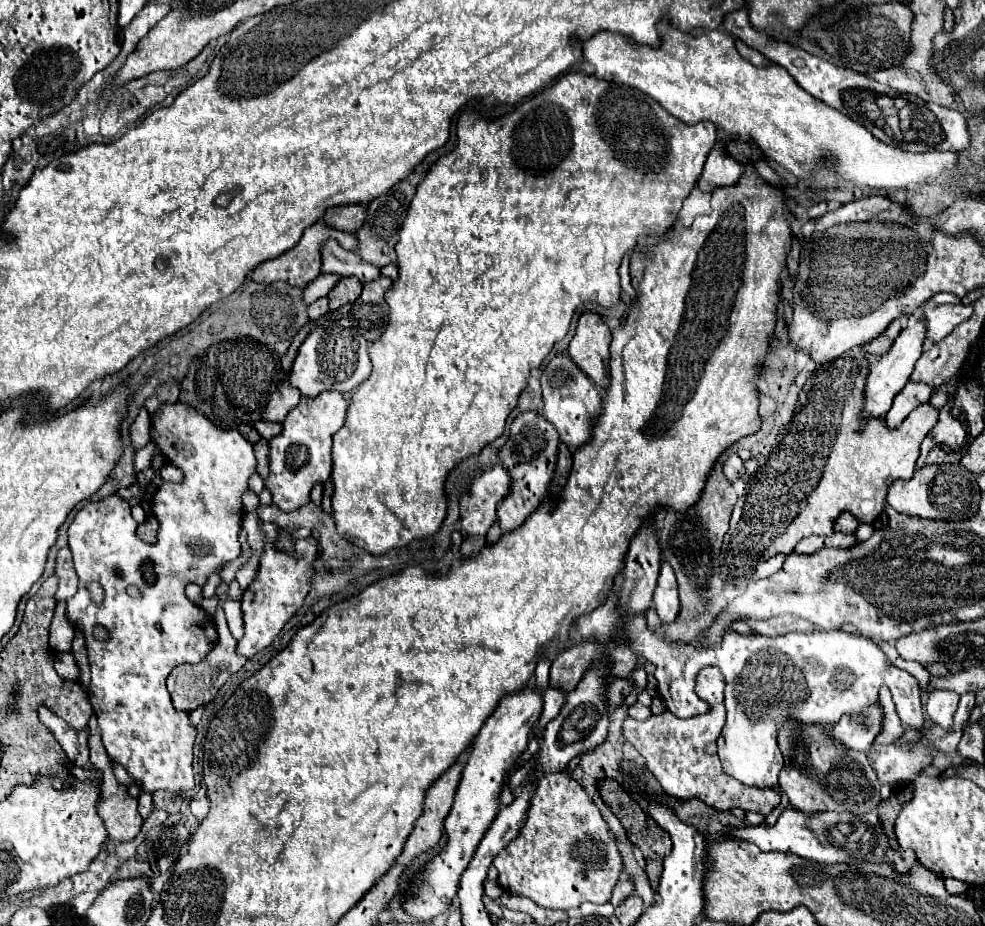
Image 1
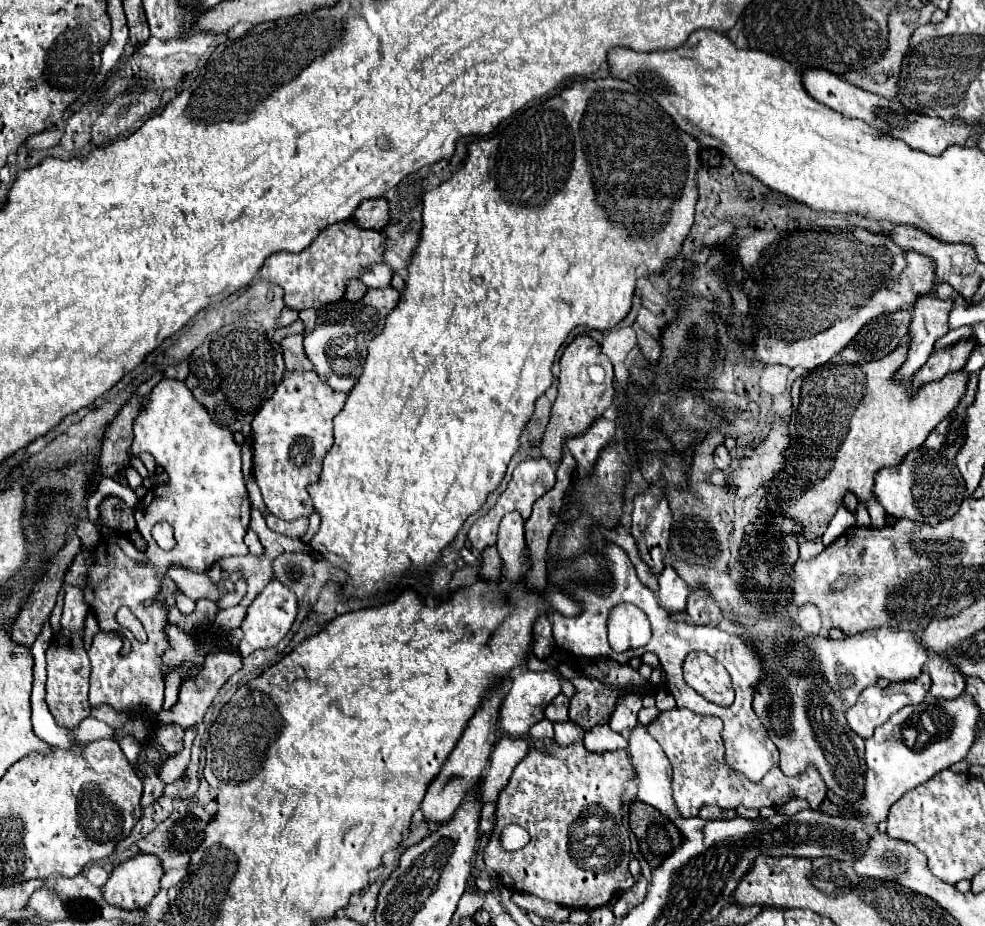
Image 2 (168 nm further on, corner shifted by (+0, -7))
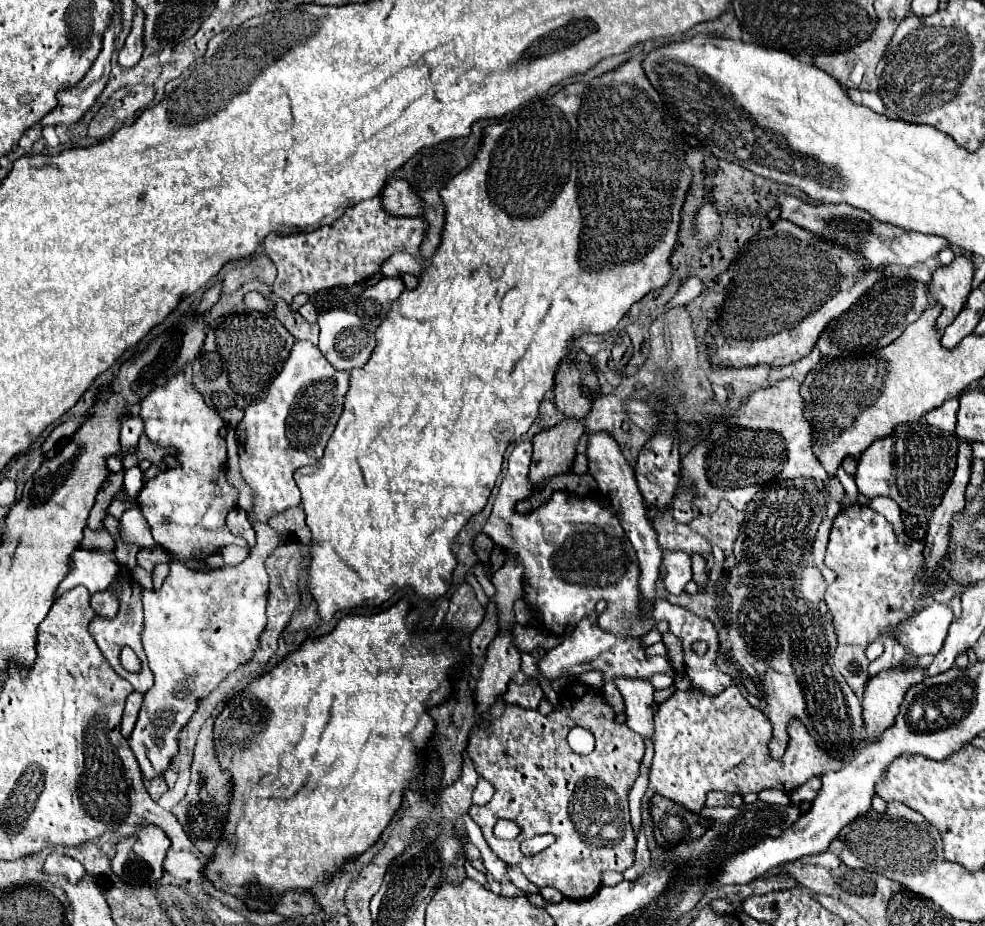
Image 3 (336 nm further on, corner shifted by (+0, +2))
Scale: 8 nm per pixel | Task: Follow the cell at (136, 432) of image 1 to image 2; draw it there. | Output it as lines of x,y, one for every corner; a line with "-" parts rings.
156,372
152,378
148,378
146,382
142,382
138,386
136,394
132,394
132,398
130,398
132,402
128,406
124,404
120,408
120,412
116,414
116,420
106,426
104,440
100,444
98,464
100,464
102,476
114,476
120,470
124,470
124,478
132,490
142,484
142,476
134,468
128,466
130,446
132,446
132,422
140,414
140,404
144,400
144,396
150,394
150,390
162,380
162,376
164,376
164,372

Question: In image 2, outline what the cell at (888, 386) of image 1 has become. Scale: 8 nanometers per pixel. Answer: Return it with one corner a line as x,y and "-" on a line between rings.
934,292
924,294
916,300
914,318
910,324
912,346
906,362
902,364
902,370
898,372
898,378
914,376
932,354
936,340
948,334
948,314
952,306
952,300
942,300

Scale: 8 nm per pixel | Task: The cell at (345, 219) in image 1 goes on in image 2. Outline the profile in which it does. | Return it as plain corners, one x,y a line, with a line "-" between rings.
376,198
376,200
368,200
362,202
362,206
356,210
354,218
356,224
362,224
362,228
374,228
374,230
382,230
388,222
388,200
386,198

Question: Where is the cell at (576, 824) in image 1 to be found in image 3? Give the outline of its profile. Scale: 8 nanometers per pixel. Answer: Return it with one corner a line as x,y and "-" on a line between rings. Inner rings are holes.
572,683
560,697
560,709
550,715
540,715
536,709
522,709
516,705
506,705
506,711
500,719
490,717
480,723
476,733
472,733
468,743
468,755
472,757
478,775
488,779
496,787
496,795
490,803
478,807
470,807
470,817
480,825
484,839
490,849
508,865
518,865
528,881
542,887
558,889
566,899
590,899
602,885
602,875
606,871
624,873
634,863
634,847
636,837
630,827
630,811
628,811
628,791
632,789
640,761
644,755
644,739
636,735
626,725
618,725
614,721
614,713
602,701
602,695
588,685
-
572,727
584,727
596,737
596,751
590,755
578,755
568,745
568,731
-
498,819
514,819
522,825
522,833
514,841
496,839
492,829
-
536,835
554,835
556,841
536,853
524,855
520,851
520,843
524,839
532,839

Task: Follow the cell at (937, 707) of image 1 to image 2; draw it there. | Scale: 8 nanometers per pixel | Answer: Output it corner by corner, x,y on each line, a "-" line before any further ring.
934,654
928,660
928,674
932,678
930,694
936,698
956,698
964,692
962,672
944,656

